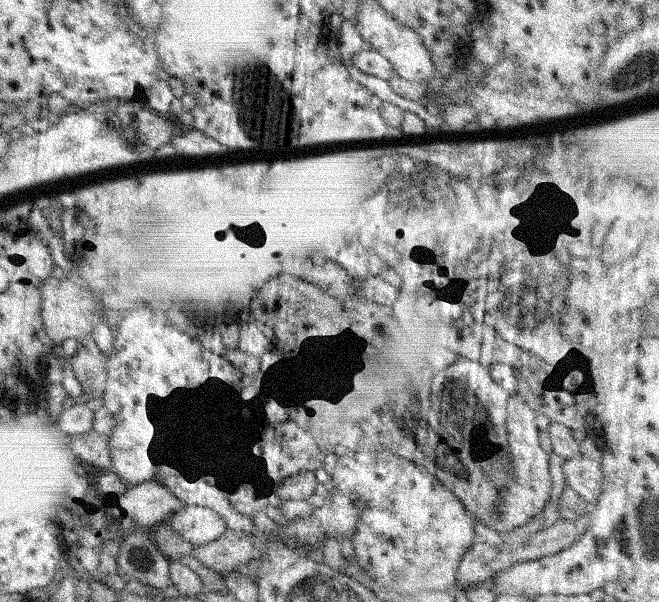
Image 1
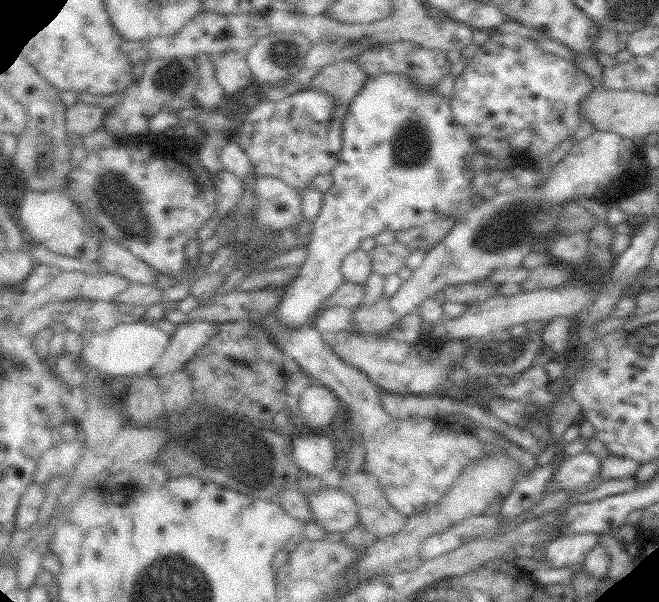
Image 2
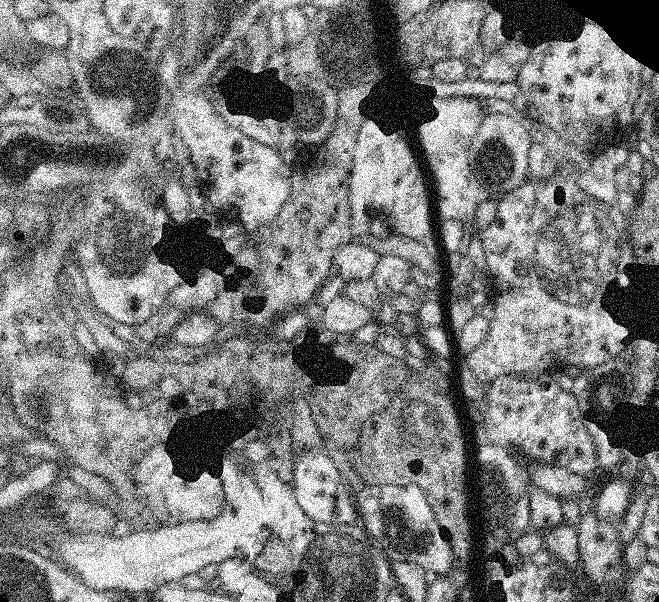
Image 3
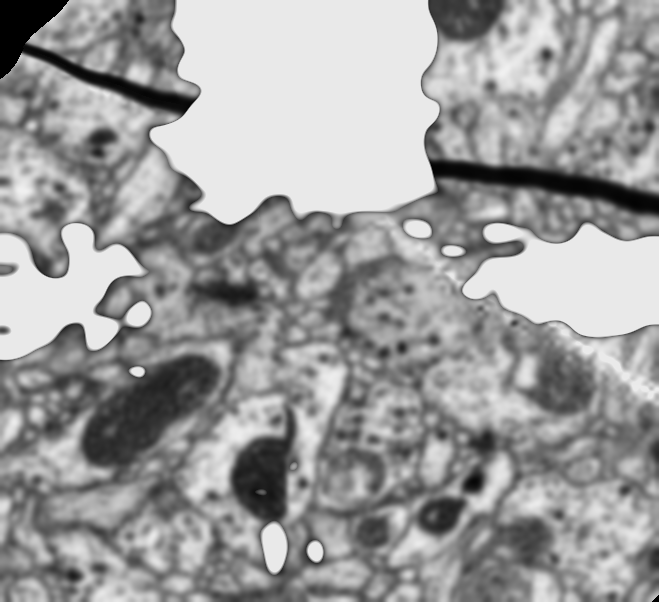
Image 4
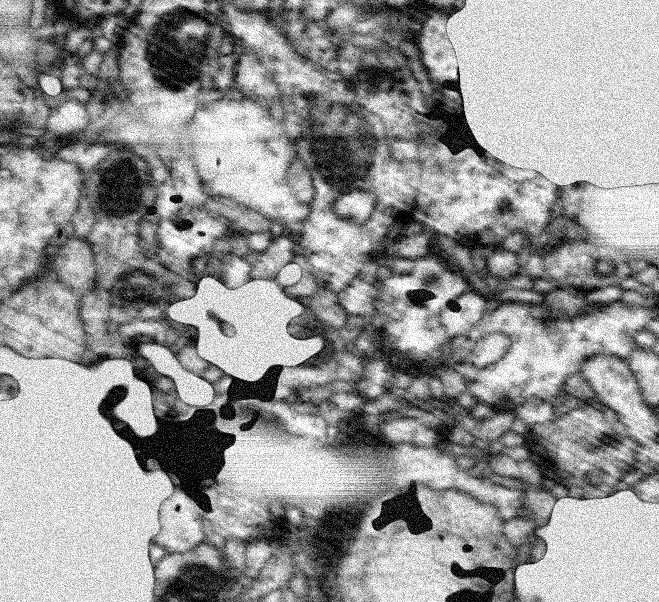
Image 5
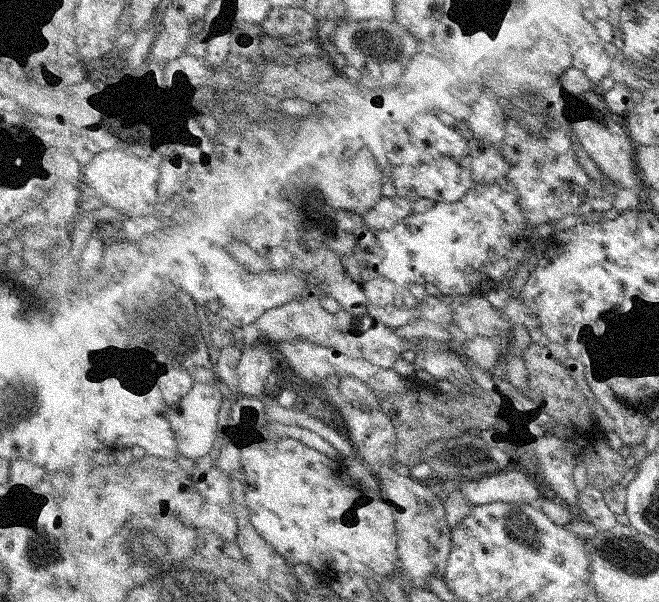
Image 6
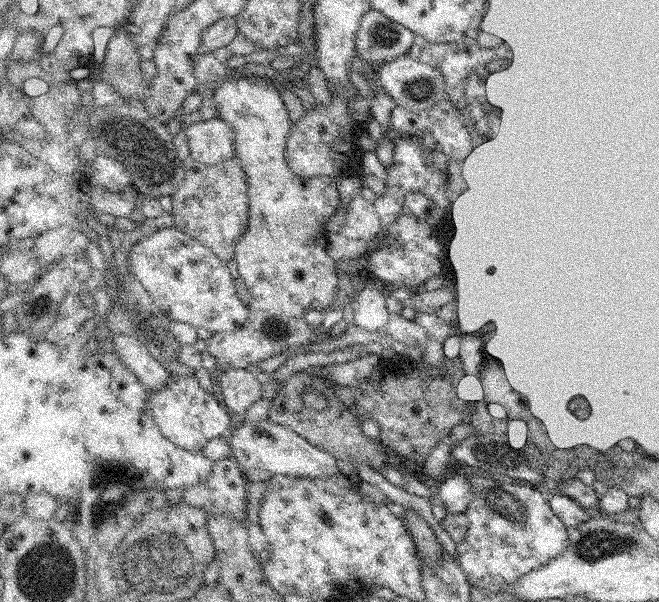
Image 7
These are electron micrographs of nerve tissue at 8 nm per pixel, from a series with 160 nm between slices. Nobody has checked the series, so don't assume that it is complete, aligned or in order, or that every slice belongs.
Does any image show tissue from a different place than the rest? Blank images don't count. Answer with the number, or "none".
5

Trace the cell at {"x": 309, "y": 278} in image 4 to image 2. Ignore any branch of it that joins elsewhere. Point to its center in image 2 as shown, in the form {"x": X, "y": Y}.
{"x": 388, "y": 260}

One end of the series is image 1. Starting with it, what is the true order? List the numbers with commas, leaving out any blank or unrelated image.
1, 4, 2, 6, 7, 3

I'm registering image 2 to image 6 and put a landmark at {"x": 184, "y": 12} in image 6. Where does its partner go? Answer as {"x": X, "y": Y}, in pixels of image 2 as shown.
{"x": 26, "y": 184}

